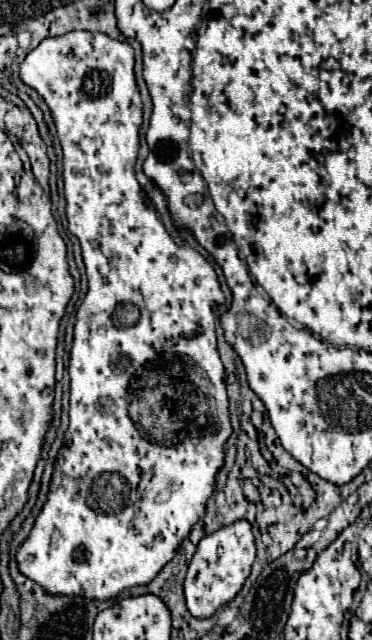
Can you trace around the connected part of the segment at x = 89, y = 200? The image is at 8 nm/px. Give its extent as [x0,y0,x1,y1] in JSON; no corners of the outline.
[18,32,232,600]

